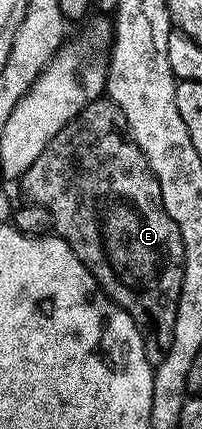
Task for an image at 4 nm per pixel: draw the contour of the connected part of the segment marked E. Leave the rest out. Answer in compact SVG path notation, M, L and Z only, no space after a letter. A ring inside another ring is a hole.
M108 97L94 99L66 127L59 129L59 133L55 133L55 137L51 137L47 149L43 149L43 153L39 153L39 157L35 157L31 169L27 169L27 173L21 175L19 186L21 186L21 191L25 194L24 198L28 202L43 205L43 209L47 209L51 213L51 217L53 218L53 231L60 238L67 240L73 252L89 266L89 272L100 283L102 291L106 292L114 303L117 303L135 320L137 327L141 329L145 356L150 366L156 367L161 364L170 351L171 341L174 339L174 323L175 317L177 316L177 306L179 305L179 293L183 285L185 250L183 249L181 234L179 233L179 225L175 225L175 221L171 221L171 217L163 205L159 181L155 177L155 173L151 169L147 157L141 152L139 145L133 140L126 128L123 109L119 109L119 105L115 105L112 99Z

